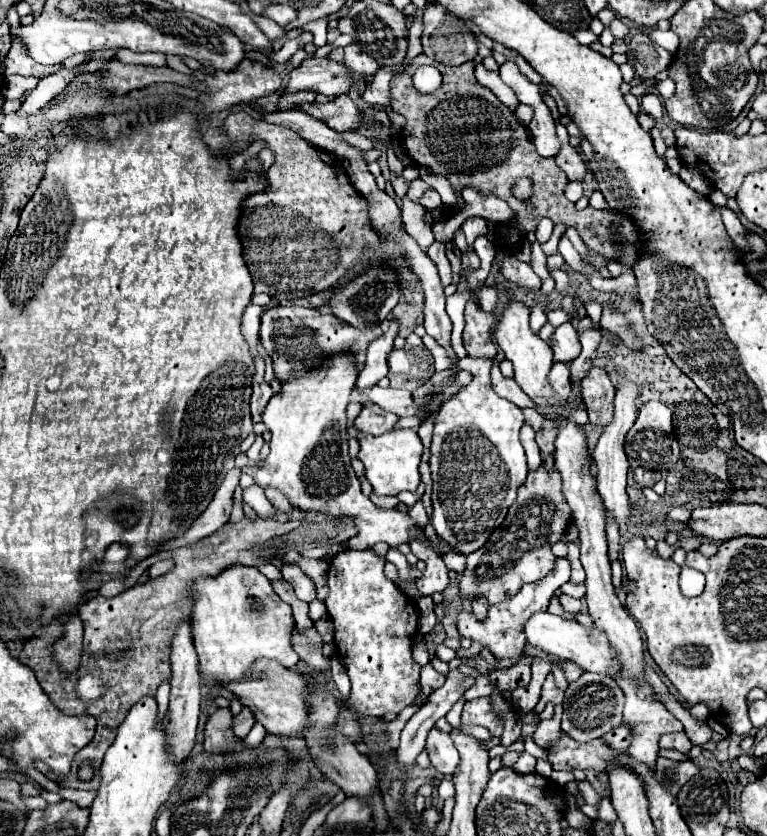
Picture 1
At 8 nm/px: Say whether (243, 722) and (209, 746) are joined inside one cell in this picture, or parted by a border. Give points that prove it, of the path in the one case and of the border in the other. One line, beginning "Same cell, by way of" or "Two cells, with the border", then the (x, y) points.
Two cells, with the border (233, 717), (231, 727), (232, 732), (234, 733), (234, 736), (236, 738), (239, 738), (242, 742)

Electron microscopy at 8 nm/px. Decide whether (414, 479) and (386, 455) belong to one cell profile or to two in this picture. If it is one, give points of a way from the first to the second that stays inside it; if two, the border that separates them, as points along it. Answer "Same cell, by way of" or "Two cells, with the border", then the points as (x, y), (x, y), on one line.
Same cell, by way of (400, 469)

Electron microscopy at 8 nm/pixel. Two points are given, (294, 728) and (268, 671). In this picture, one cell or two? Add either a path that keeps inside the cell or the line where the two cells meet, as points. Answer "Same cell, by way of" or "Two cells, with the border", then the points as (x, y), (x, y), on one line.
Same cell, by way of (283, 700)

